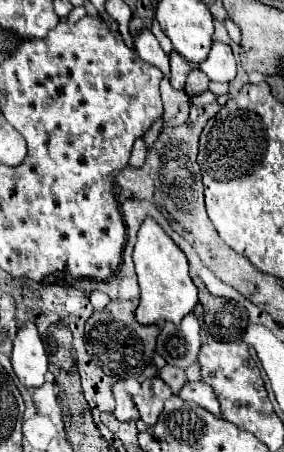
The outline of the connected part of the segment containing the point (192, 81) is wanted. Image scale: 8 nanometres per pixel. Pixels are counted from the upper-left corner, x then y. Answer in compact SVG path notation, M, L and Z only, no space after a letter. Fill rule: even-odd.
M194 68L188 78L186 78L186 88L184 92L188 94L188 98L194 98L194 96L200 96L202 92L208 90L208 76L204 76L204 72L200 68Z

